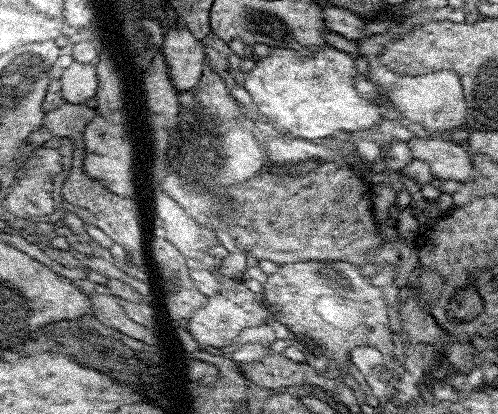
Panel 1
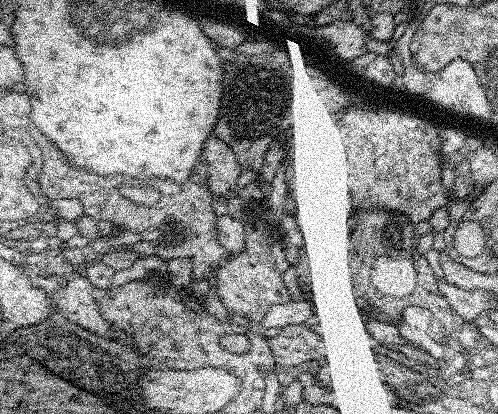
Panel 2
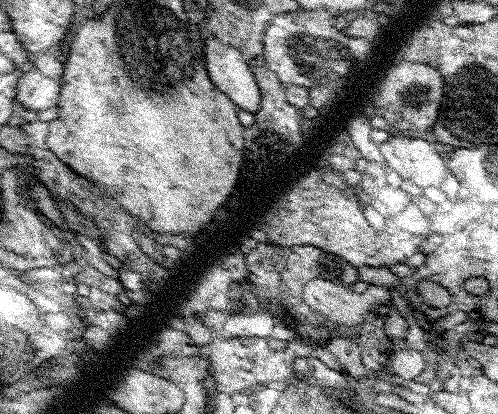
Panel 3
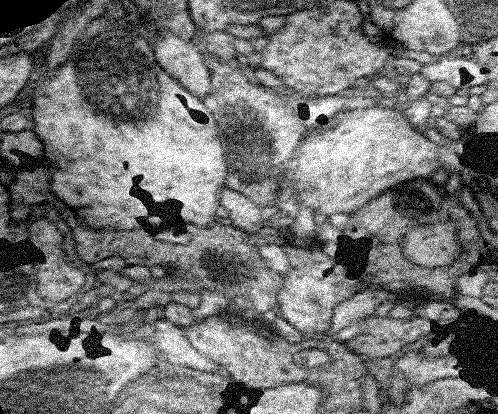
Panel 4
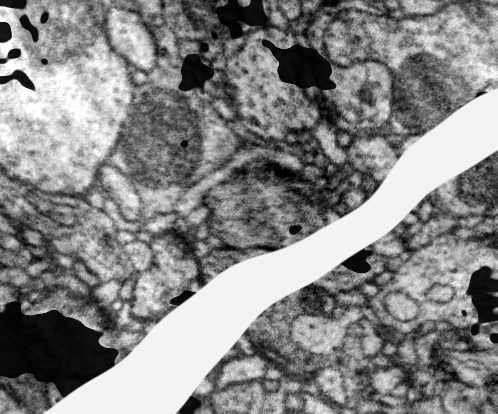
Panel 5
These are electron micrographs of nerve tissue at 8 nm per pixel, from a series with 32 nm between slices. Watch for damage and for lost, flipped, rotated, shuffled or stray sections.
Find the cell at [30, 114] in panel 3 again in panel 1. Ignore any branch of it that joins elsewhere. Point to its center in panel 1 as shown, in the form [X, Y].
[52, 101]

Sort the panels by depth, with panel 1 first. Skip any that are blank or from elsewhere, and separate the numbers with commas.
1, 4, 2, 5, 3

